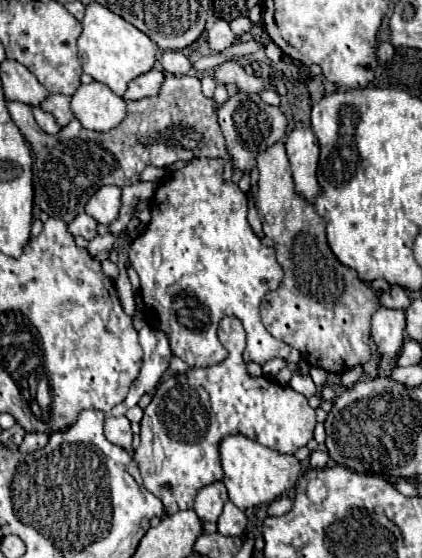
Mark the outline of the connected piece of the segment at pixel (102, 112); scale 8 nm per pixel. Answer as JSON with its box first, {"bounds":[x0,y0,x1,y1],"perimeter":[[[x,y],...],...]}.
{"bounds":[71,81,127,131],"perimeter":[[[97,81],[81,85],[73,93],[71,109],[81,125],[91,131],[109,131],[117,127],[127,115],[125,101],[107,85]]]}

